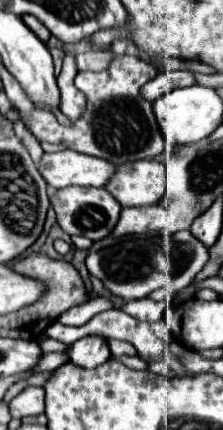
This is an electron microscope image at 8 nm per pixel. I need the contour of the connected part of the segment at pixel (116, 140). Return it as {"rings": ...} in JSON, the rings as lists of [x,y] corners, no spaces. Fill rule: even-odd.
{"rings":[[[114,56],[110,66],[102,72],[78,72],[74,86],[86,96],[86,108],[80,118],[70,120],[70,126],[62,126],[52,112],[34,110],[30,116],[30,130],[42,142],[62,144],[64,148],[104,158],[116,166],[156,158],[164,154],[166,140],[156,120],[152,102],[140,94],[140,88],[152,80],[160,70],[136,56]]]}

